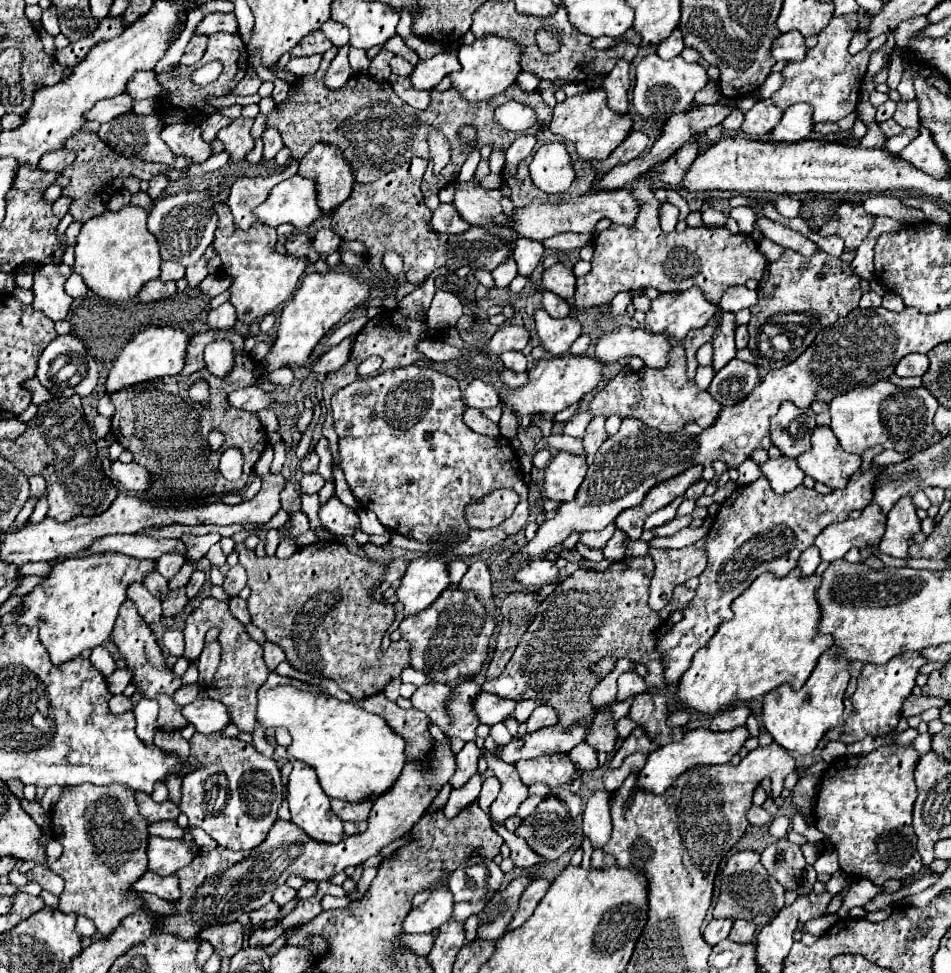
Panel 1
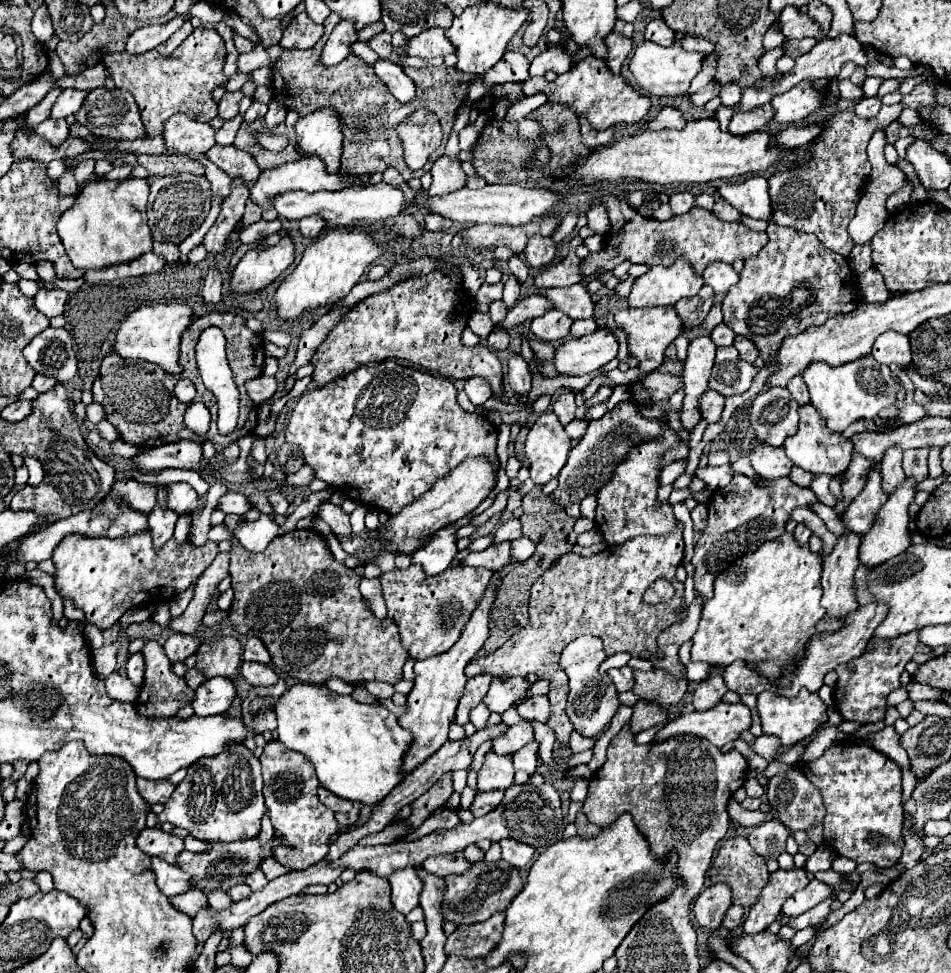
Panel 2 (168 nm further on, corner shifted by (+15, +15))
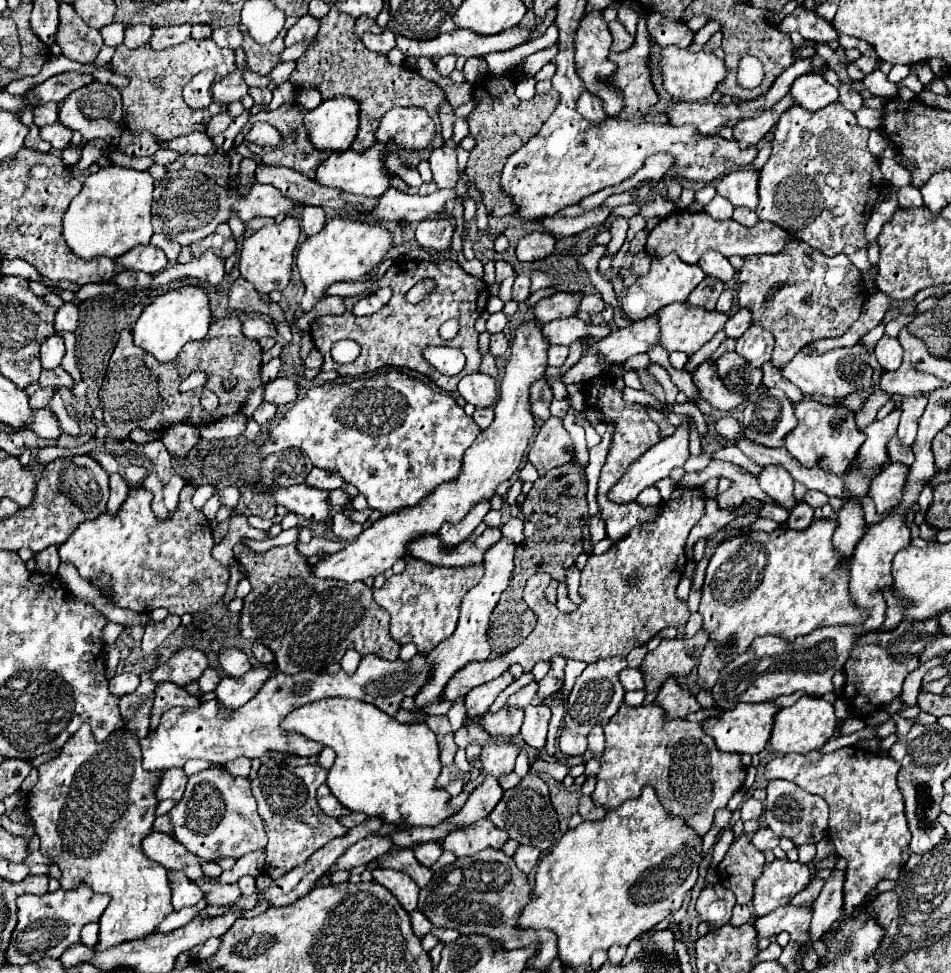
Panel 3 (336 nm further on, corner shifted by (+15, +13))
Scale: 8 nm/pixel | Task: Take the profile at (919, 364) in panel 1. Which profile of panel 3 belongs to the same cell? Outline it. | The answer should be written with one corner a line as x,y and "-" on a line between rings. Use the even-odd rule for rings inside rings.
883,336
877,346
875,346
875,356
879,360
879,364
885,370
897,370
903,362
903,346
897,342
897,338
887,338

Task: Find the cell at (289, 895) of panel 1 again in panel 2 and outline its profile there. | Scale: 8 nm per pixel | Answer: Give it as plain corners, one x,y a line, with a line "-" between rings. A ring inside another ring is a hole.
257,868
257,870
253,870
251,874
245,876
245,884
247,884
251,890
261,890
261,888
267,884
267,878
265,878
263,870

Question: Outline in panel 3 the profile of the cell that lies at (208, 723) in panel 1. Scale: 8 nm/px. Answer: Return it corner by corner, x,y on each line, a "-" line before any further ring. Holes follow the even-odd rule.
255,666
251,672
247,672
241,678
225,676
215,688
215,698
221,706
229,710
237,710
241,704
247,704
259,692
259,688
265,684
269,674
271,674
269,668

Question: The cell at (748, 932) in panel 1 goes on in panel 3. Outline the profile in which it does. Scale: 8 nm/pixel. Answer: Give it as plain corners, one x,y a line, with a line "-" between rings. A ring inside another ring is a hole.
735,906
733,908
733,918
731,918
731,924
733,926
741,926
741,924
745,924
745,922
749,922
753,918
753,910
751,910
751,906

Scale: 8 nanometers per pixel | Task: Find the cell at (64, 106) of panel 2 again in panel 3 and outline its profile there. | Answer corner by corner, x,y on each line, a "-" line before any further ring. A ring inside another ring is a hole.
47,102
47,104
43,104
43,106
37,106
35,108
35,124
41,128
41,126
45,126
45,124
53,124
53,122
57,122
59,118
57,118
57,104
55,102

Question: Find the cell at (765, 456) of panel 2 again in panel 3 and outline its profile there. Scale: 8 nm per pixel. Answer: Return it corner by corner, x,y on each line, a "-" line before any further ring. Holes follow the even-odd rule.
765,466
757,476
763,492
767,492
773,500
777,500
783,508
791,510
797,500
793,496
793,478
783,466

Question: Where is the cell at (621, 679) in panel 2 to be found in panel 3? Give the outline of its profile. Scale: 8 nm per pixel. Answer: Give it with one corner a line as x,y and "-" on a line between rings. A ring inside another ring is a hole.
625,668
621,670
621,684
625,690
641,690
645,684
643,684
643,676
639,670
633,670
633,668

